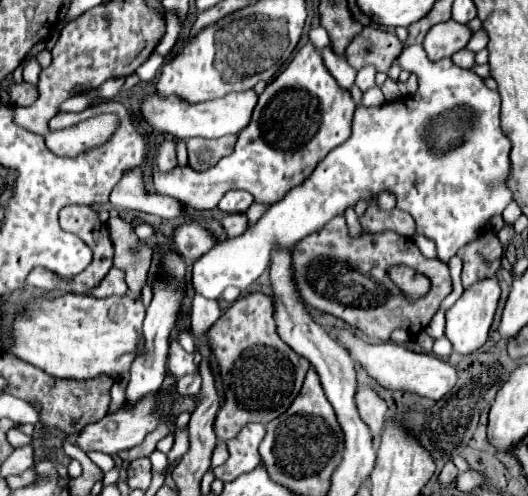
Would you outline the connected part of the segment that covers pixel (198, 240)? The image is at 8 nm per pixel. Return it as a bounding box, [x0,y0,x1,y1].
[172,223,216,261]

